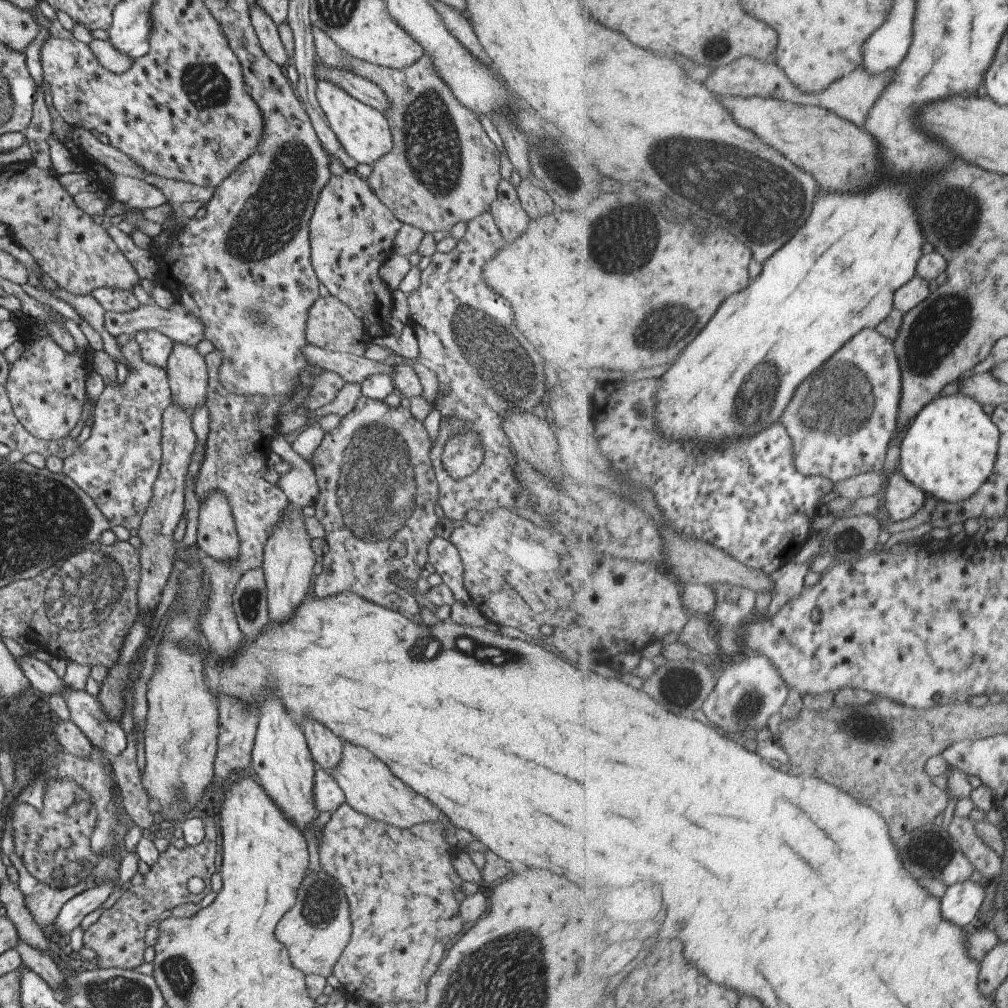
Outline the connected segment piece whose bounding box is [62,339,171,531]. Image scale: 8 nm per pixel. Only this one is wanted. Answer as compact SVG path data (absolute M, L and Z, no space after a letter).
M134 339L118 348L123 360L129 363L129 372L121 384L105 386L95 399L90 414L91 434L75 452L62 459L62 474L91 496L109 527L119 525L137 531L159 471L161 414L171 403L171 394L165 369L141 362Z

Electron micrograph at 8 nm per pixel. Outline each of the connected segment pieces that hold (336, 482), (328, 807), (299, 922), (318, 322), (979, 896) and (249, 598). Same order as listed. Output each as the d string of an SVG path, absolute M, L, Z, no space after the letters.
M360 395L357 398L357 402L355 402L355 406L353 406L353 410L339 420L339 425L328 433L323 434L323 438L314 450L313 455L309 459L303 459L311 467L315 477L315 484L317 484L317 490L319 491L317 500L313 500L313 518L321 524L325 534L324 540L328 546L327 551L322 555L321 572L315 578L315 582L313 582L312 590L317 598L331 598L331 596L351 592L351 594L361 596L362 599L371 604L399 612L403 617L413 620L413 622L421 622L419 619L420 606L415 602L412 596L413 592L408 592L391 582L391 574L396 574L415 584L419 579L419 572L427 563L427 544L435 537L433 528L435 528L438 520L437 516L435 516L435 510L433 510L437 501L437 482L432 463L430 462L430 448L431 440L427 436L422 422L416 422L407 409L400 406L397 406L397 408L388 407L381 400L371 400L371 398L365 398L365 396Z
M313 764L313 804L318 813L333 813L339 804L344 804L344 796L341 788L336 784L333 777L323 771L319 764Z
M307 870L297 886L297 904L291 906L275 926L275 938L287 946L291 964L303 975L317 974L323 979L332 974L333 966L345 949L351 933L348 903L341 886L323 870Z
M318 296L317 300L309 306L304 325L305 341L312 346L333 353L345 353L353 356L363 356L369 344L367 335L359 319L353 313L349 305L341 304L336 297Z
M965 880L949 887L942 897L942 913L945 920L965 928L979 915L979 910L985 902L985 890L975 880Z
M262 568L247 570L236 584L232 595L232 610L244 638L261 634L268 624L265 582Z

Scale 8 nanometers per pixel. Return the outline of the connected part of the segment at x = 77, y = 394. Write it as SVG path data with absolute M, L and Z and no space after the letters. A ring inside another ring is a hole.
M29 336L24 347L23 354L9 365L4 385L13 415L21 427L37 439L67 437L79 420L86 398L84 380L89 376L88 364L76 351L63 352L47 336Z

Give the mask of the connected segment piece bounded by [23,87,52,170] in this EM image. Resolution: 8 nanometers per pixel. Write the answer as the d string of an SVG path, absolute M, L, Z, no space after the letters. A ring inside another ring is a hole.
M36 88L34 103L32 105L32 117L23 132L30 150L31 162L41 170L51 170L49 146L46 138L51 133L51 119L44 103L43 89Z

